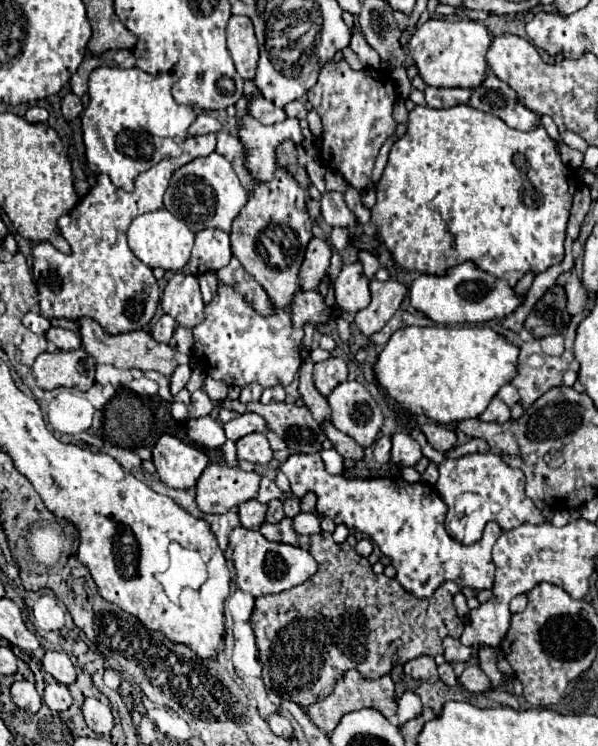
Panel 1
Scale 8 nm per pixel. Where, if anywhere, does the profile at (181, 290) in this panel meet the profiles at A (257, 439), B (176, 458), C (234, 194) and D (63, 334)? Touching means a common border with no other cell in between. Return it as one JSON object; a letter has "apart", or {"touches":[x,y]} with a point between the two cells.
{"A":"apart","B":"apart","C":"apart","D":"apart"}

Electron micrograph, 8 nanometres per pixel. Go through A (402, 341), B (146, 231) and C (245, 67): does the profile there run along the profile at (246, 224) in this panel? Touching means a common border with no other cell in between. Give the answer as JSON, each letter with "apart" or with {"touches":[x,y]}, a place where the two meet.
{"A":"apart","B":"apart","C":"apart"}

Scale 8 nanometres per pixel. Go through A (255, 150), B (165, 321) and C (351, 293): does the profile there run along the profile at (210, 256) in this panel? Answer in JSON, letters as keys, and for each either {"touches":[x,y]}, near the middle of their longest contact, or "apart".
{"A":"apart","B":"apart","C":"apart"}

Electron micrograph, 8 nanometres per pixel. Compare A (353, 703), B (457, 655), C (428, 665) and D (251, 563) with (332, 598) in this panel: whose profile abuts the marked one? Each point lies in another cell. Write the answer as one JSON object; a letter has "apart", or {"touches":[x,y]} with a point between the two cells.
{"A":{"touches":[340,678]},"B":{"touches":[444,638]},"C":{"touches":[418,656]},"D":{"touches":[298,547]}}

